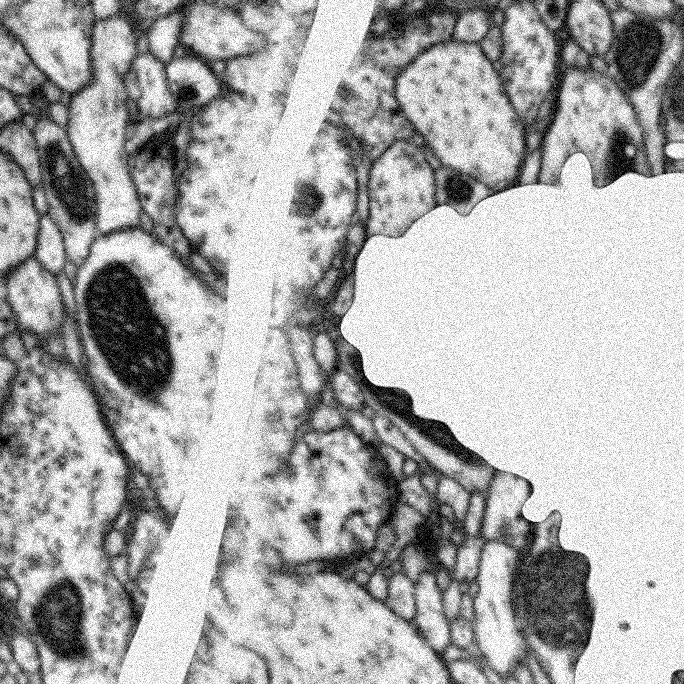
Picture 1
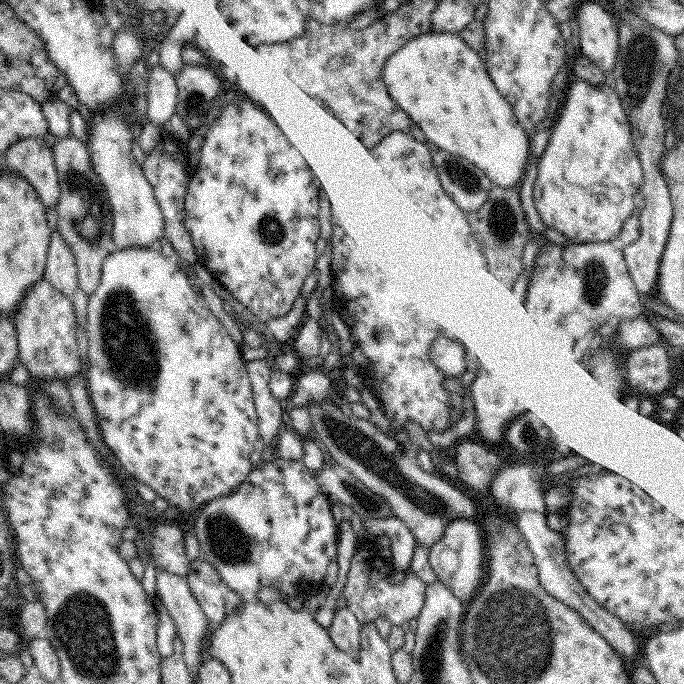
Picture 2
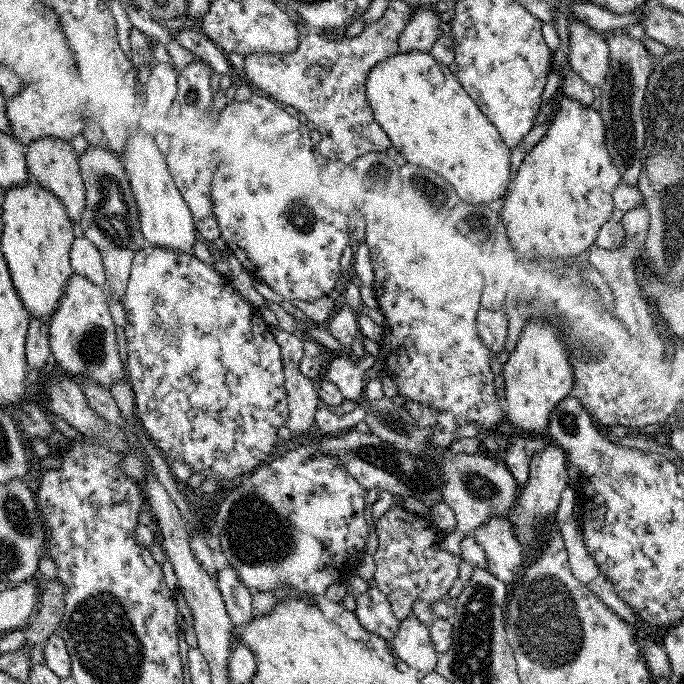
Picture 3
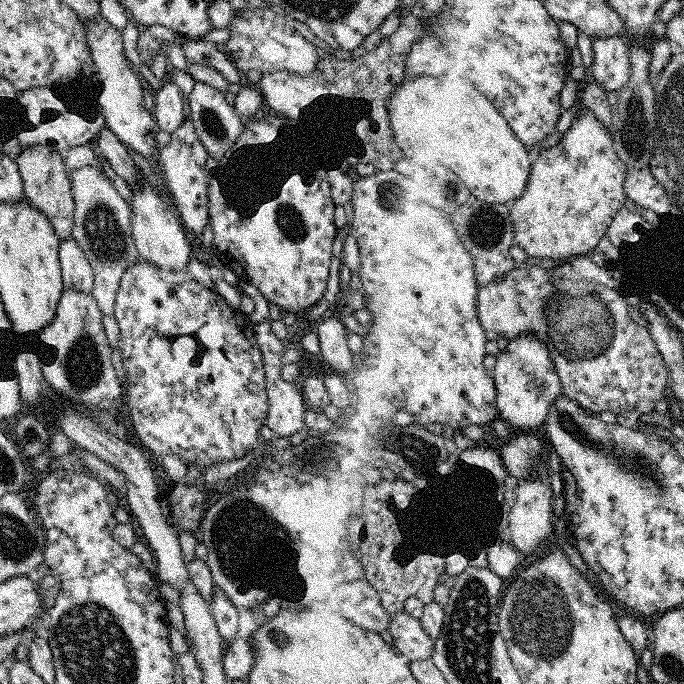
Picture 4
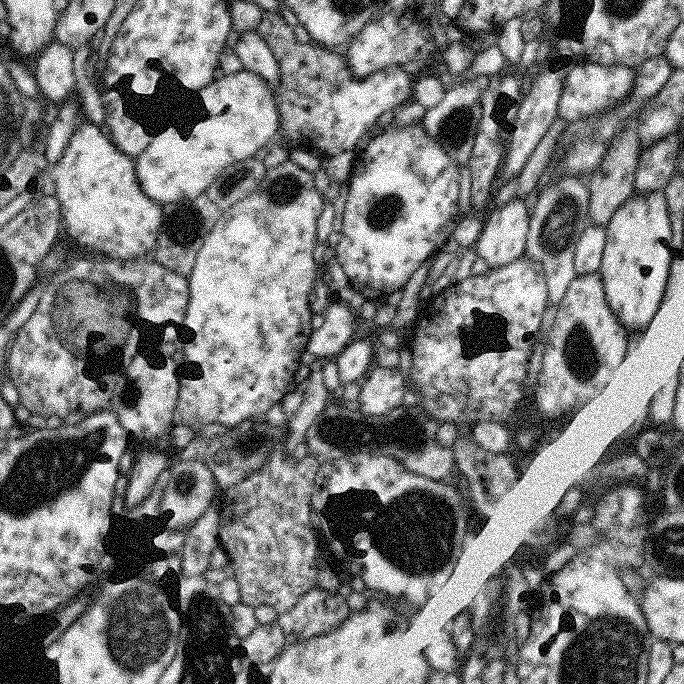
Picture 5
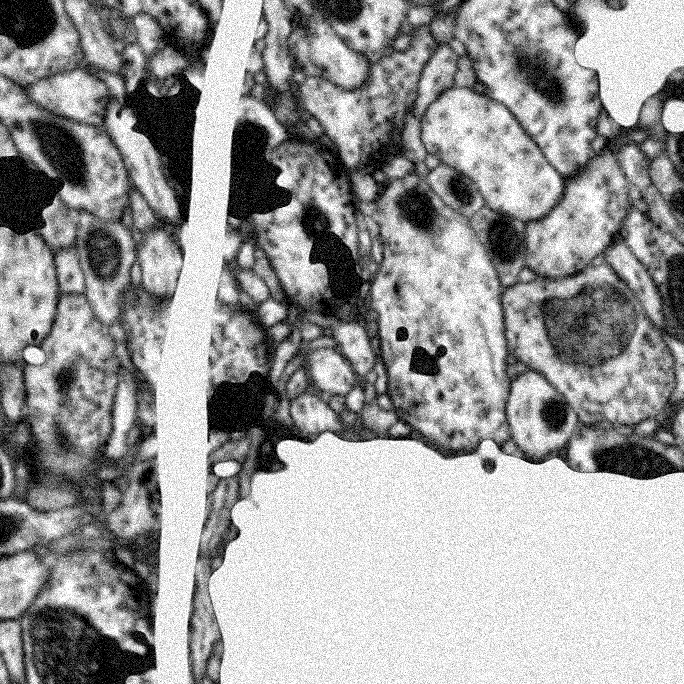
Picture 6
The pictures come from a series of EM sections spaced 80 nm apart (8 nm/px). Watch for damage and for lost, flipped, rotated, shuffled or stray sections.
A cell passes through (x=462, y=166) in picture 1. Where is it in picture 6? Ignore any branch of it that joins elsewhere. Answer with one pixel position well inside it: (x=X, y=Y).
(x=476, y=136)

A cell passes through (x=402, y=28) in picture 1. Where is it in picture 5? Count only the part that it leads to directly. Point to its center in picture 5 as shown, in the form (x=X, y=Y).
(x=325, y=109)

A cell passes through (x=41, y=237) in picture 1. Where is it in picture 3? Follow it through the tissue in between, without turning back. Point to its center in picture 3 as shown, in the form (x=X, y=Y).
(x=86, y=262)

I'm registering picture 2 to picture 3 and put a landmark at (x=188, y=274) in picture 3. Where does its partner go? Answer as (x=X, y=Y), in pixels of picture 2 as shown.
(x=160, y=289)

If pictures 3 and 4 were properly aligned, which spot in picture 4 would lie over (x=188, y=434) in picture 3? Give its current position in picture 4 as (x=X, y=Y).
(x=176, y=438)

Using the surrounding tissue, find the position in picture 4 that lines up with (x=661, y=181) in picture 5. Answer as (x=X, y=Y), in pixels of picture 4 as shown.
(x=3, y=205)

